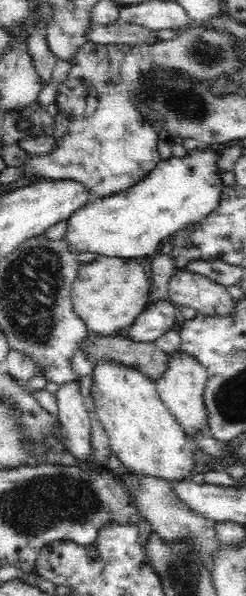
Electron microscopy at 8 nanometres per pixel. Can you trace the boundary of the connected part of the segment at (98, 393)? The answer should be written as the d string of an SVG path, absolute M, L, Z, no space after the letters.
M104 357L94 361L91 373L94 414L104 426L111 452L126 469L161 476L172 482L190 477L196 446L186 440L170 411L161 401L156 381L131 365Z

